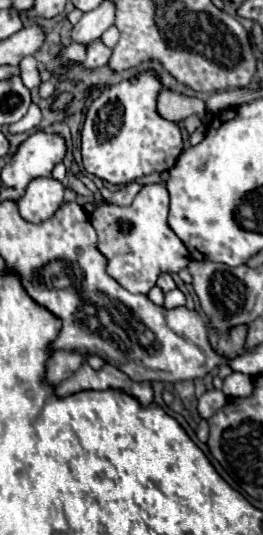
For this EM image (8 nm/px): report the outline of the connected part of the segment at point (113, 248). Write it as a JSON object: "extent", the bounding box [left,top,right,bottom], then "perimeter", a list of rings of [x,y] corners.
{"extent":[90,184,188,294],"perimeter":[[[162,184],[144,186],[130,206],[98,204],[96,210],[90,214],[90,224],[98,236],[96,248],[106,258],[106,272],[128,292],[148,294],[162,274],[178,274],[182,268],[188,266],[188,250],[184,248],[182,240],[172,232],[166,218],[168,218],[168,190]]]}

